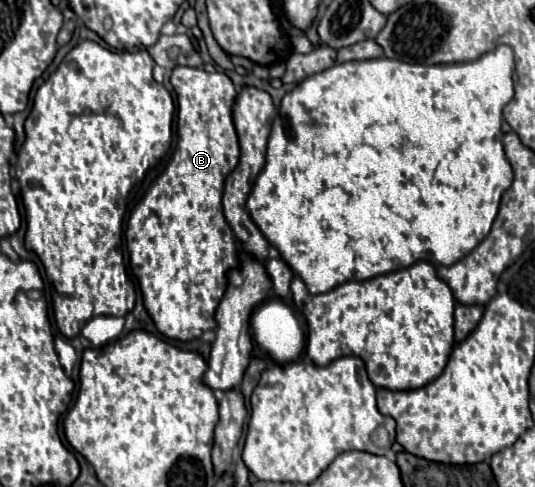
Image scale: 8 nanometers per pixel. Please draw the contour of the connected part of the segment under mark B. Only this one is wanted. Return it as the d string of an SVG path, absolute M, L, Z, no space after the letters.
M175 67L171 85L177 93L177 149L165 171L151 183L141 203L133 209L127 221L125 241L131 271L139 279L145 309L157 331L169 339L191 341L215 329L213 315L227 287L227 271L239 265L235 235L225 221L221 205L225 177L239 159L239 143L231 119L231 103L237 91L225 73L207 73L202 67Z

